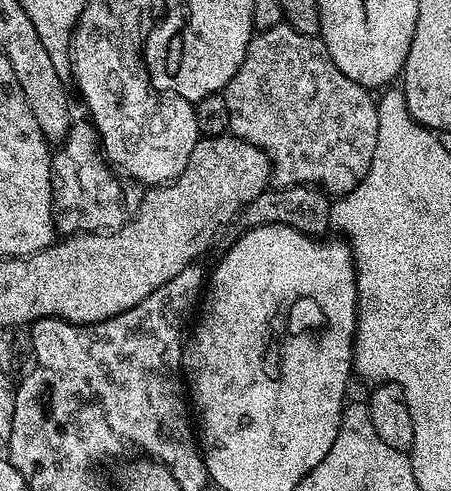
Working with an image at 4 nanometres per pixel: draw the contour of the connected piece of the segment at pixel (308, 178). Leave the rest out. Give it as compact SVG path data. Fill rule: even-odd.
M285 23L272 27L263 33L255 32L250 38L249 47L246 48L244 63L240 63L240 71L236 71L234 78L226 84L224 96L230 120L229 132L233 136L260 147L260 151L264 151L264 155L268 155L272 166L273 180L279 186L316 185L325 189L327 194L341 195L355 189L360 183L360 179L364 179L364 175L368 173L368 167L372 165L372 151L376 149L376 135L378 134L378 124L376 123L378 107L375 98L372 96L371 90L357 85L352 79L348 79L348 75L344 75L344 71L340 71L340 67L336 67L336 63L332 63L332 55L328 55L321 36L300 35L300 31L296 31Z

